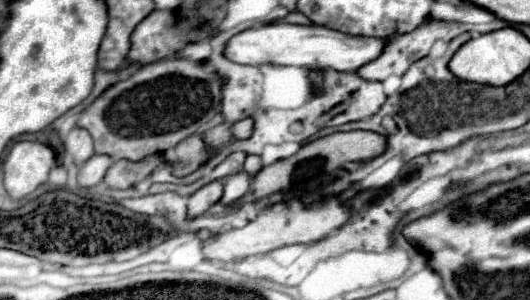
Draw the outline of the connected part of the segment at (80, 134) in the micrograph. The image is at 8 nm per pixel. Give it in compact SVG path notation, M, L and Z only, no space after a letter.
M78 126L72 128L70 134L66 136L64 148L78 166L82 166L94 154L94 142L90 138L90 132L84 128L78 128Z

